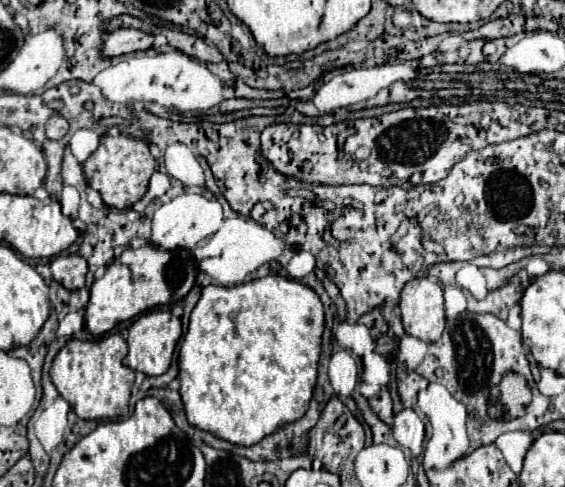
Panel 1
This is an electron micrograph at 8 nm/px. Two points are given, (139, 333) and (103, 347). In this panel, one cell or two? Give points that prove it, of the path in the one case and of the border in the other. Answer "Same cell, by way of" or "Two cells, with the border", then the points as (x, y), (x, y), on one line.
Two cells, with the border (125, 336), (128, 345), (128, 353), (126, 354), (123, 363), (126, 366), (128, 366), (128, 368), (134, 370), (135, 373)

